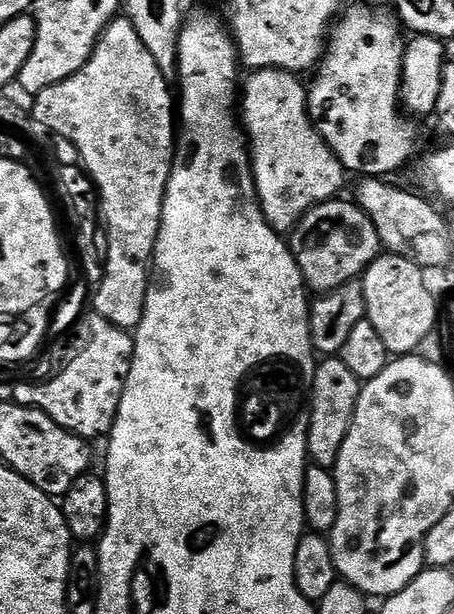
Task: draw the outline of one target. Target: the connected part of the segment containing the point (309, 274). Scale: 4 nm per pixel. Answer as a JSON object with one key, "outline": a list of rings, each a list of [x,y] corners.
{"outline":[[[343,197],[318,203],[305,212],[294,231],[290,232],[289,246],[303,271],[304,284],[315,293],[326,293],[346,283],[356,282],[381,253],[373,221],[369,221],[358,203],[346,203]]]}

